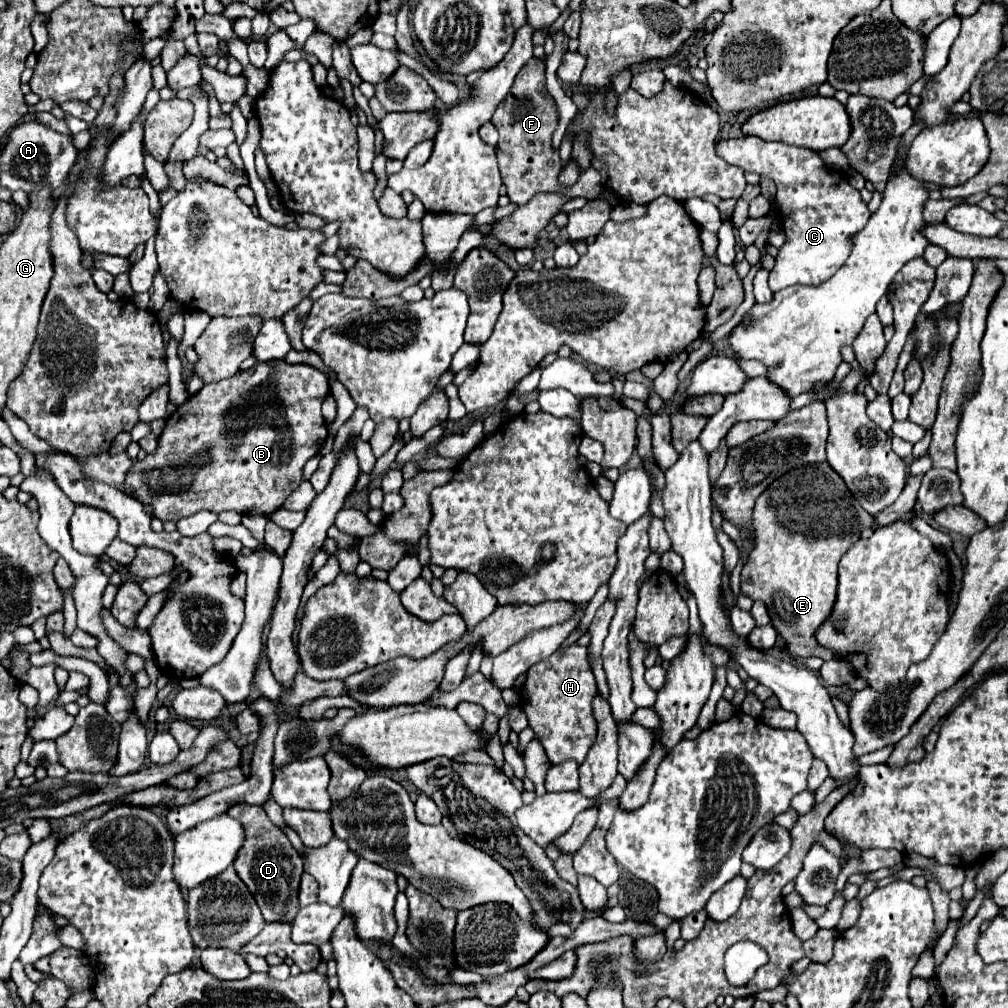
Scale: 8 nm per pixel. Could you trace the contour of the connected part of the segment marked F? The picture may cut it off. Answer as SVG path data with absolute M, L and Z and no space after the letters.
M530 58L524 64L514 80L510 94L496 108L492 124L500 132L500 140L496 144L498 164L512 204L522 206L540 192L558 192L568 200L574 200L582 196L582 186L594 186L596 182L592 178L600 178L600 174L590 166L588 170L580 172L580 178L574 186L560 186L558 182L558 176L562 172L562 160L558 150L552 146L552 134L558 126L558 106L546 90L544 60Z

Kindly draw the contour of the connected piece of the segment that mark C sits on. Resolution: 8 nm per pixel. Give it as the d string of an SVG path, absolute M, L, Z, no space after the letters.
M742 136L720 140L716 144L716 154L728 164L764 174L776 182L776 202L780 204L786 244L780 248L776 266L770 272L772 292L794 284L818 286L848 260L852 250L850 238L866 226L870 212L866 202L862 202L860 192L852 188L836 170L826 168L818 152L782 142L764 142L756 136Z

